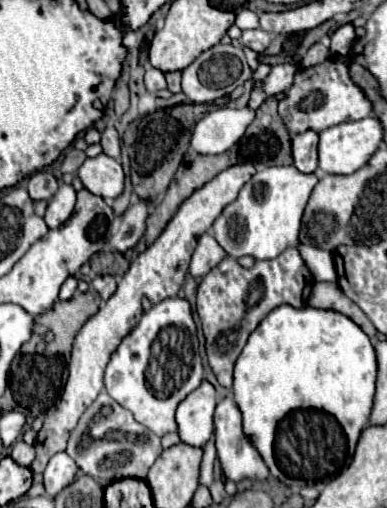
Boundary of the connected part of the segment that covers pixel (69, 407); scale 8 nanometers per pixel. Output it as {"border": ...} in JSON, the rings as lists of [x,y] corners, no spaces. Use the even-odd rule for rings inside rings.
{"border":[[[250,163],[234,165],[226,171],[222,171],[220,175],[216,175],[212,181],[208,181],[192,197],[188,197],[180,205],[176,215],[170,219],[166,229],[160,233],[160,237],[130,263],[130,269],[124,273],[122,281],[118,283],[116,293],[100,307],[100,311],[96,315],[92,315],[82,325],[82,329],[76,335],[74,349],[72,349],[67,365],[69,374],[64,386],[64,393],[61,394],[62,399],[60,399],[60,403],[55,404],[52,411],[47,411],[44,425],[36,437],[36,459],[30,465],[34,471],[36,483],[40,481],[40,475],[44,473],[50,457],[54,453],[66,449],[68,435],[74,429],[78,417],[84,413],[88,403],[92,403],[98,397],[98,393],[102,391],[104,367],[110,359],[110,353],[120,345],[122,337],[128,335],[130,329],[140,321],[142,299],[148,299],[150,303],[158,303],[166,297],[174,297],[180,291],[180,287],[184,283],[184,275],[188,273],[190,257],[196,249],[198,235],[206,233],[212,227],[214,219],[222,213],[222,209],[228,203],[232,203],[236,199],[238,191],[252,177],[252,173],[254,173],[254,165],[250,165]]]}

